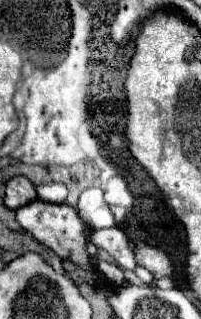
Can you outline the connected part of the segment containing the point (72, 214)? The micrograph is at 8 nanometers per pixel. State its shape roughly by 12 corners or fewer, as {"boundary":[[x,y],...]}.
{"boundary":[[33,201],[19,225],[61,259],[89,271],[89,225],[77,209]]}

